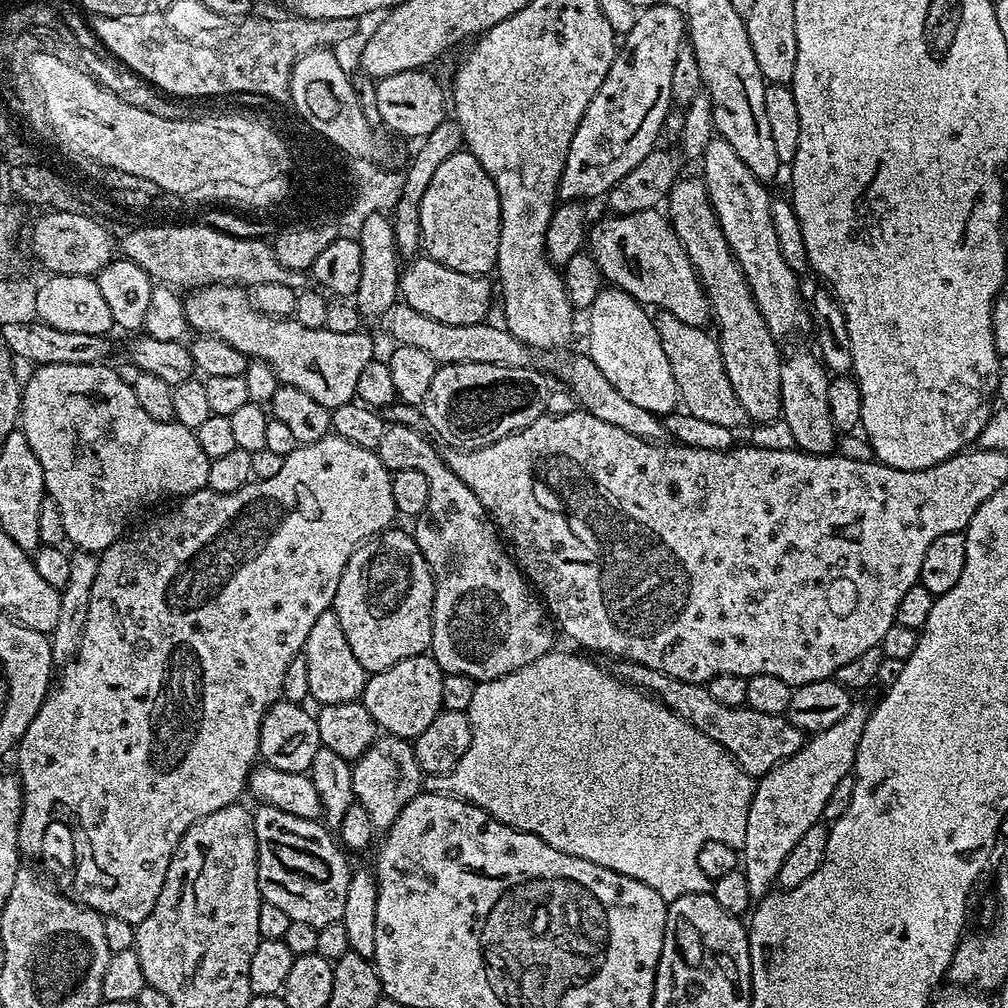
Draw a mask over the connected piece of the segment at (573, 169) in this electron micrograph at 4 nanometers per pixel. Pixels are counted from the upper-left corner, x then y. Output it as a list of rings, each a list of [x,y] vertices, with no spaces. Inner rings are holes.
[[[654,2],[649,8],[642,8],[637,11],[634,26],[623,37],[622,43],[616,49],[616,57],[610,66],[610,70],[606,74],[606,82],[602,82],[602,86],[598,86],[598,94],[594,94],[594,98],[590,102],[590,106],[586,106],[586,114],[582,114],[582,122],[578,122],[578,130],[574,130],[574,138],[570,142],[570,150],[566,154],[566,166],[562,170],[562,178],[560,179],[559,199],[564,202],[588,202],[591,196],[603,197],[620,179],[625,178],[630,170],[634,169],[653,149],[657,147],[656,139],[661,138],[665,131],[666,118],[670,109],[673,107],[674,101],[670,94],[670,78],[674,75],[674,62],[678,62],[678,50],[686,43],[686,17],[679,7],[676,8],[672,4],[660,4]]]

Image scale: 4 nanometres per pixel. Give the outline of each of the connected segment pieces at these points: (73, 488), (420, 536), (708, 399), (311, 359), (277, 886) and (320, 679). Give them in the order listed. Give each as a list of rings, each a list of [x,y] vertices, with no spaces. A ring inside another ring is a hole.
[[[107,363],[99,364],[42,364],[31,369],[32,377],[29,378],[28,384],[23,385],[22,395],[20,397],[20,418],[19,427],[26,434],[26,442],[30,442],[30,450],[38,454],[38,462],[42,462],[42,474],[44,475],[44,486],[47,495],[58,502],[58,510],[62,510],[62,526],[66,526],[66,540],[70,545],[75,546],[82,552],[101,553],[107,550],[115,540],[119,540],[125,535],[128,523],[132,520],[132,515],[139,508],[144,508],[147,504],[156,504],[159,500],[164,500],[167,496],[176,496],[183,498],[191,492],[198,491],[199,488],[208,486],[208,462],[209,458],[203,453],[202,447],[198,444],[198,438],[195,431],[172,420],[159,420],[150,418],[146,410],[138,402],[132,386],[126,385],[118,378],[114,367]]]
[[[389,423],[386,435],[382,437],[382,442],[378,442],[375,452],[380,455],[380,461],[387,466],[389,472],[401,472],[405,467],[422,470],[422,474],[426,474],[426,482],[430,482],[430,498],[426,502],[426,510],[422,510],[422,514],[414,520],[416,541],[436,584],[432,603],[430,655],[445,674],[466,674],[477,682],[497,680],[522,666],[530,666],[530,662],[553,651],[553,625],[539,595],[534,591],[533,585],[525,580],[524,573],[510,555],[488,511],[482,506],[482,502],[478,502],[478,494],[474,494],[474,490],[470,490],[470,486],[466,486],[466,482],[462,482],[462,478],[458,478],[454,470],[450,470],[442,452],[440,456],[441,449],[431,439],[428,441],[420,430],[411,424]]]
[[[655,309],[651,313],[652,325],[658,332],[659,342],[674,373],[675,384],[679,388],[681,405],[687,413],[707,422],[737,429],[747,423],[745,410],[738,402],[729,376],[725,372],[719,341],[707,333],[708,330],[690,326],[674,317],[669,311]]]
[[[206,284],[202,288],[193,288],[183,297],[183,302],[188,326],[193,333],[222,338],[222,342],[228,342],[230,346],[234,346],[234,350],[242,350],[244,356],[265,360],[281,384],[289,384],[302,390],[302,394],[310,394],[314,402],[326,406],[329,410],[353,403],[358,377],[362,375],[362,369],[374,358],[372,340],[367,336],[367,331],[334,334],[325,327],[302,326],[295,318],[276,320],[252,307],[249,293],[235,284]]]
[[[260,804],[255,809],[254,828],[258,842],[258,886],[261,901],[280,907],[283,912],[290,914],[292,920],[310,922],[310,926],[317,929],[339,924],[342,910],[346,910],[346,890],[350,886],[352,872],[348,868],[349,857],[334,839],[333,833],[331,836],[327,832],[329,829],[320,820],[297,818],[295,814],[286,814],[286,810],[278,810],[269,804]]]
[[[335,610],[318,614],[318,622],[314,622],[306,638],[302,655],[309,671],[309,697],[313,701],[316,699],[317,705],[350,702],[363,697],[366,673],[358,658],[354,658],[354,650],[350,650],[346,634],[342,634],[342,622],[338,622]]]

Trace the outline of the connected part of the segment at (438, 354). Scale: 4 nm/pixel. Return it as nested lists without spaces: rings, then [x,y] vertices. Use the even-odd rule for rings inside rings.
[[[398,302],[394,306],[390,306],[386,317],[388,323],[388,332],[393,336],[396,344],[405,344],[406,346],[414,346],[417,350],[422,350],[425,354],[430,354],[430,358],[434,358],[437,365],[442,364],[489,364],[490,366],[510,366],[511,368],[527,368],[529,367],[530,349],[522,342],[518,342],[518,338],[514,338],[514,334],[510,334],[508,329],[499,323],[485,322],[482,324],[471,324],[470,326],[446,326],[446,322],[438,322],[435,318],[426,318],[426,314],[418,314],[418,310],[414,310],[410,305]]]

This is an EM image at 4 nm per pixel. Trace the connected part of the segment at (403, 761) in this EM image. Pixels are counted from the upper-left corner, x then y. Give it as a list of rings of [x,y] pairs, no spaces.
[[[377,735],[370,750],[366,750],[366,754],[362,754],[362,758],[352,764],[353,797],[363,806],[366,814],[370,814],[372,825],[378,830],[391,829],[398,814],[402,814],[405,806],[421,791],[422,773],[418,758],[414,758],[412,744],[397,736]]]

